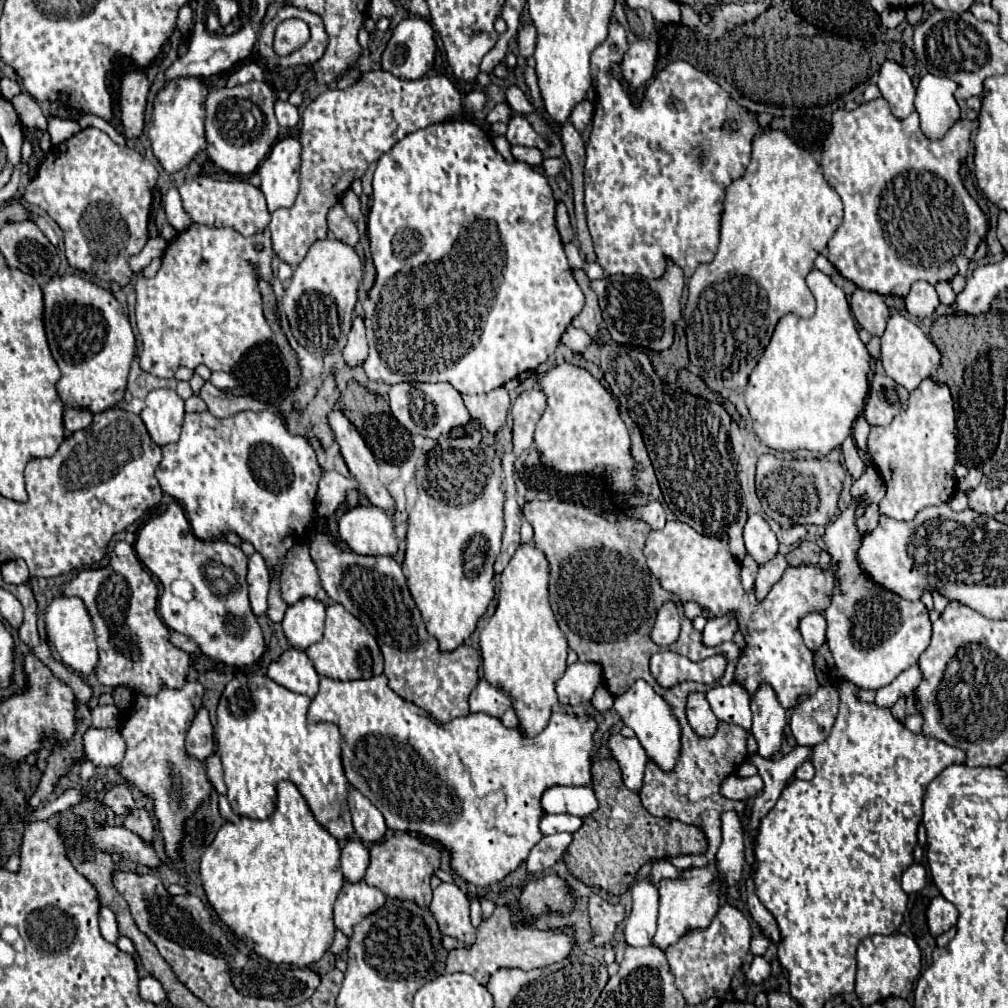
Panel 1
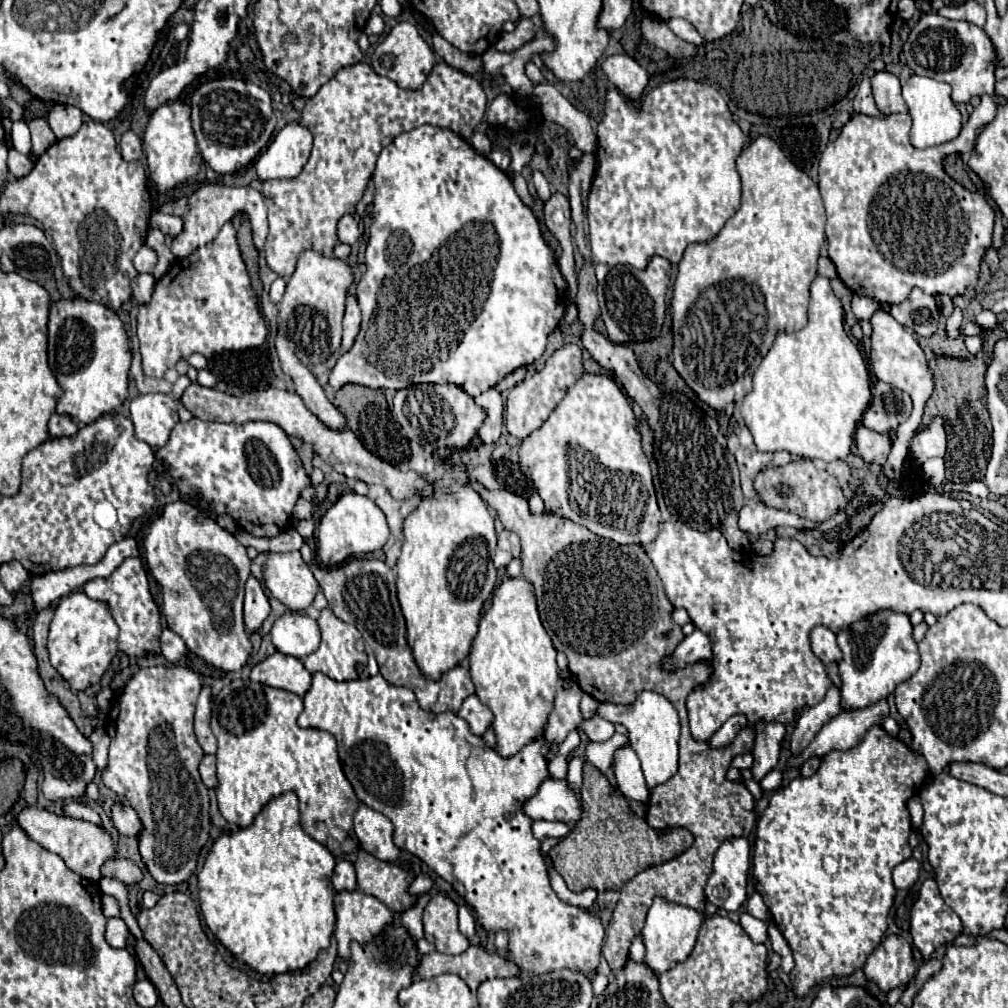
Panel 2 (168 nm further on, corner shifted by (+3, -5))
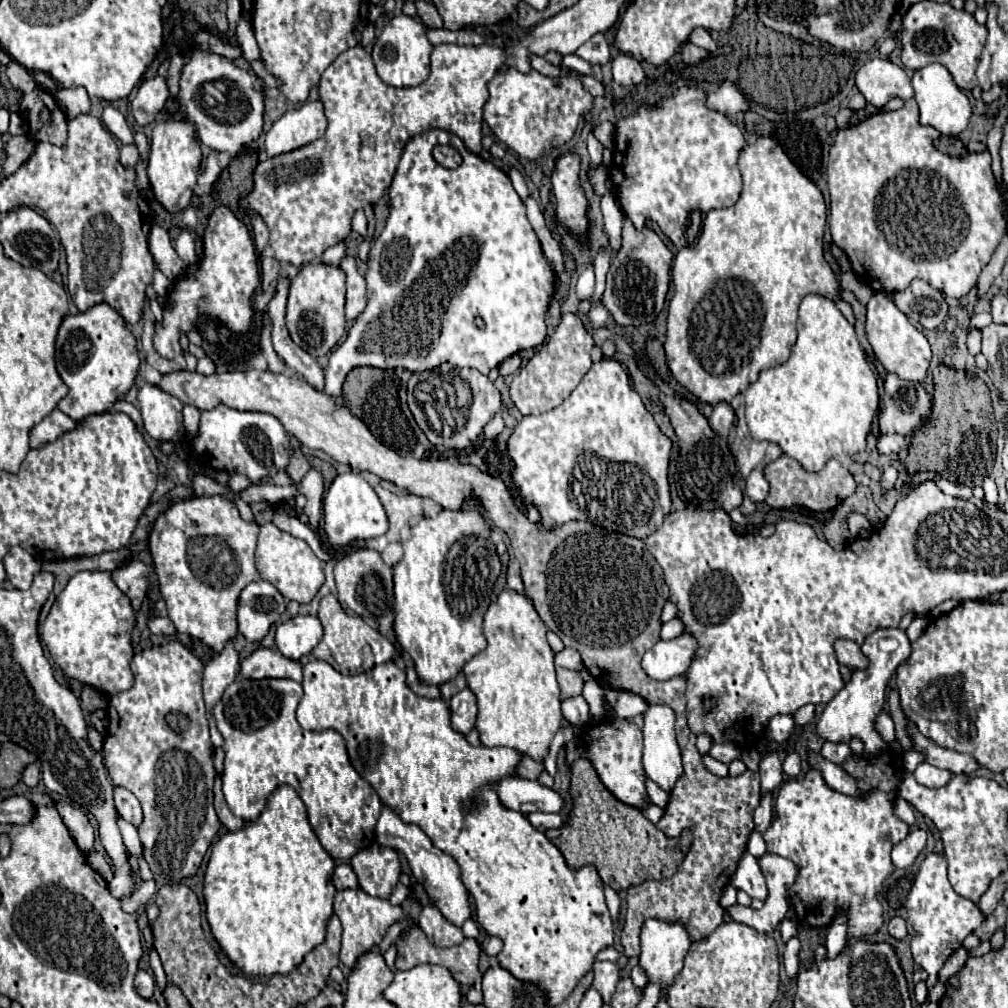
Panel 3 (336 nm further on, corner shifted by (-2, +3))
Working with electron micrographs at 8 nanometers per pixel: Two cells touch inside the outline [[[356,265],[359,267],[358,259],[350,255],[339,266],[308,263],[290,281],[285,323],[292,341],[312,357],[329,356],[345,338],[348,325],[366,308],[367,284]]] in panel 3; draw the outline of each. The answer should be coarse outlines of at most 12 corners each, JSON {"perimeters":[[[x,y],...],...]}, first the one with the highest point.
{"perimeters":[[[345,255],[339,265],[346,274],[347,324],[364,311],[367,284],[358,273],[358,259]],[[308,263],[290,281],[285,323],[312,357],[348,330],[346,274]]]}

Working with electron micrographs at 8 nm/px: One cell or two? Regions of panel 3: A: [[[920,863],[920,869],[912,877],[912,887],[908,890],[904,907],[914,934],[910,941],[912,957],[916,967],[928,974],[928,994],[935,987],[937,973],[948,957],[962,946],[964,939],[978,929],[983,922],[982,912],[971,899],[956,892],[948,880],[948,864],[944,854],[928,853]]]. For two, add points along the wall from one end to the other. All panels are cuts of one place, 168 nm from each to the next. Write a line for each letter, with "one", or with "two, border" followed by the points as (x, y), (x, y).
A: one

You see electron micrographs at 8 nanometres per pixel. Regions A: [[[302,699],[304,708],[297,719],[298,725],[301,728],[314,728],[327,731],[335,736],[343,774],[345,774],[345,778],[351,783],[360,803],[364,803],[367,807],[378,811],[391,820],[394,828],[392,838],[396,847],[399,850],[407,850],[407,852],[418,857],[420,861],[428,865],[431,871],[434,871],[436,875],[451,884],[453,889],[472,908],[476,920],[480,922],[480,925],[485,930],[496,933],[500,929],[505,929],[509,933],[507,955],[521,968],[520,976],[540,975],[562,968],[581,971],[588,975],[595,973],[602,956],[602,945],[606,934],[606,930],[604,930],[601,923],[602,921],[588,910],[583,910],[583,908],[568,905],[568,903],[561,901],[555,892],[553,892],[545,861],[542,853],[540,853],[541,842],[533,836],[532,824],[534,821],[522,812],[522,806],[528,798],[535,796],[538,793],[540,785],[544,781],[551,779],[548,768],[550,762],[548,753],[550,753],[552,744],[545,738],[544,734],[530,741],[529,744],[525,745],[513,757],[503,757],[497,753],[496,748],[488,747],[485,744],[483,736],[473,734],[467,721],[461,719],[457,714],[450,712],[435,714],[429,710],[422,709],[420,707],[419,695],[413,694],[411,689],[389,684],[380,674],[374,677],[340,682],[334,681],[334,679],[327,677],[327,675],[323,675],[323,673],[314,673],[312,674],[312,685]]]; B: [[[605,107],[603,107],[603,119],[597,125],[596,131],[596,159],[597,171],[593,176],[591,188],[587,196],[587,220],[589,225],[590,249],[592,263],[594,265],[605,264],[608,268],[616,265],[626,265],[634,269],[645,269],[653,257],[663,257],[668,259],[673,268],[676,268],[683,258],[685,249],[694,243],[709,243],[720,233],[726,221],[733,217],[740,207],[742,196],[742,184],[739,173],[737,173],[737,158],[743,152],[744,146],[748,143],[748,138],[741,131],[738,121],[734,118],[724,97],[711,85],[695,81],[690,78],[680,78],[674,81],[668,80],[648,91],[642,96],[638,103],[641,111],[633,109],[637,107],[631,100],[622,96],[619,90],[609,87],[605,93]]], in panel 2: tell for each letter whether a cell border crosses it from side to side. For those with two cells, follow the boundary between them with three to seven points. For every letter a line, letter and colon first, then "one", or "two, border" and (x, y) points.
A: one
B: one

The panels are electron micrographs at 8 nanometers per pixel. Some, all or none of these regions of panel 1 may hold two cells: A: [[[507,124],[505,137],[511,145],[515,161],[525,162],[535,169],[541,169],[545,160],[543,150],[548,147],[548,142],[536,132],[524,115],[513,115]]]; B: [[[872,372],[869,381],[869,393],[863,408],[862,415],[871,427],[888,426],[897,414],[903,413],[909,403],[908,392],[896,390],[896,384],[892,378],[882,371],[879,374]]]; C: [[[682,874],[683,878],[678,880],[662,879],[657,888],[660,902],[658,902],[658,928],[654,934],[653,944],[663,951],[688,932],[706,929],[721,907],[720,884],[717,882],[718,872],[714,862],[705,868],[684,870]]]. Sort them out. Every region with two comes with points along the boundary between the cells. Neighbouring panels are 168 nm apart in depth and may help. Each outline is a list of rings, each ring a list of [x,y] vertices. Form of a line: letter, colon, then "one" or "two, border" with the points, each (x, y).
A: two, border (511, 145), (533, 146), (538, 147), (542, 151)
B: one
C: one

